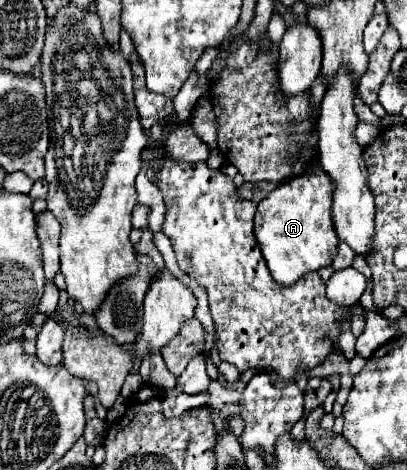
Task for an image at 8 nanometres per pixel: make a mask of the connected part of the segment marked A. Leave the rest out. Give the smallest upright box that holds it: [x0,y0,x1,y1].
[255,168,337,286]

